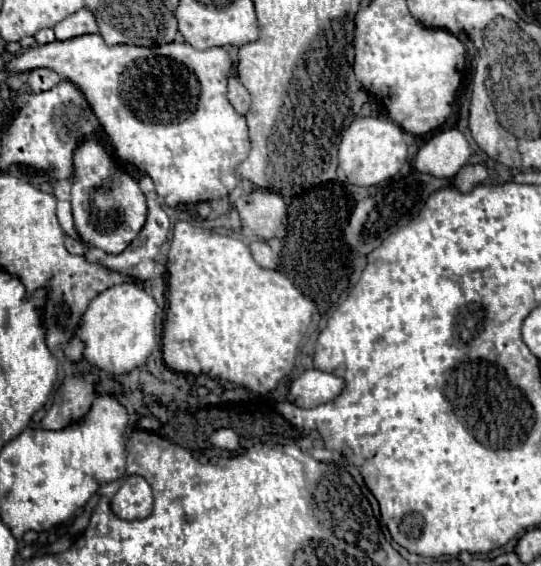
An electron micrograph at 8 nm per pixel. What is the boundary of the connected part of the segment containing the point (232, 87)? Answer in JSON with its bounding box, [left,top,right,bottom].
[227,77,251,115]

